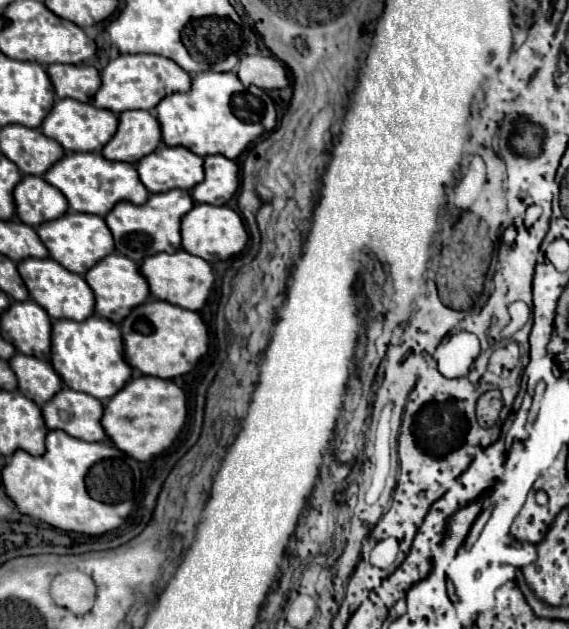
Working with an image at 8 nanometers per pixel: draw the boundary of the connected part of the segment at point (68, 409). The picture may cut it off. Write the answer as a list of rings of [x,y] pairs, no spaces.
[[[68,387],[42,407],[48,429],[62,429],[82,441],[108,441],[104,427],[100,427],[100,411],[104,407],[96,397]]]

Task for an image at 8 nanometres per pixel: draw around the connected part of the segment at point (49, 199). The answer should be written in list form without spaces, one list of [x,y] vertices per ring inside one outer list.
[[[26,175],[16,185],[14,201],[18,219],[32,227],[40,227],[40,223],[58,219],[68,211],[68,201],[62,191],[38,175]]]

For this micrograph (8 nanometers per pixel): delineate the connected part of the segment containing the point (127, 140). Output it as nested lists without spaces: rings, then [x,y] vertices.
[[[124,111],[118,131],[102,149],[102,155],[110,161],[138,163],[142,157],[150,155],[160,141],[160,123],[150,111]]]

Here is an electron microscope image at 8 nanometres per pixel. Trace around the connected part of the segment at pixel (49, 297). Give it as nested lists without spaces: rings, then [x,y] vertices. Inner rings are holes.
[[[52,257],[46,259],[24,259],[18,265],[18,271],[30,291],[30,297],[48,311],[52,319],[74,319],[74,321],[84,321],[94,315],[94,291],[86,283],[86,279],[78,273],[68,271],[60,263],[56,263]]]

